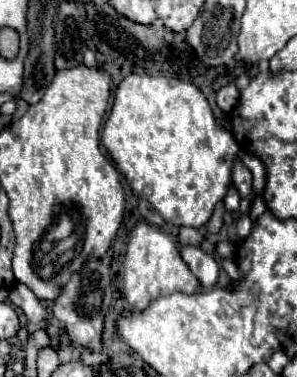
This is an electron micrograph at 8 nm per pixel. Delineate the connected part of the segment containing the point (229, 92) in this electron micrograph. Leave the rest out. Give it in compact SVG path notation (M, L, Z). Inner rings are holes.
M233 83L223 86L216 93L216 102L224 113L231 112L239 100L239 91Z

